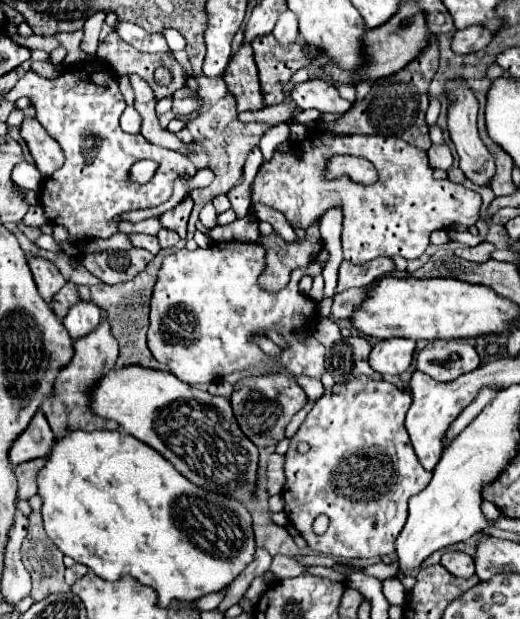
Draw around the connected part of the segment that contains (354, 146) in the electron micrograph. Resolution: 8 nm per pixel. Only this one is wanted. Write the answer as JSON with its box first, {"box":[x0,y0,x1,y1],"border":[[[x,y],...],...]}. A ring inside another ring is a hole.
{"box":[250,129,480,265],"border":[[[324,129],[310,131],[298,145],[292,141],[292,151],[288,153],[274,151],[272,159],[262,163],[252,181],[250,203],[278,209],[294,229],[308,229],[328,209],[340,207],[344,215],[342,251],[344,259],[354,265],[362,265],[380,255],[416,259],[426,251],[432,231],[452,225],[470,227],[480,215],[480,193],[456,185],[450,179],[436,181],[426,151],[398,137],[332,135]],[[336,153],[368,159],[378,171],[378,181],[374,185],[358,185],[348,177],[326,181],[322,173],[324,161]]]}

